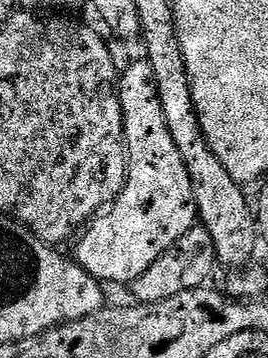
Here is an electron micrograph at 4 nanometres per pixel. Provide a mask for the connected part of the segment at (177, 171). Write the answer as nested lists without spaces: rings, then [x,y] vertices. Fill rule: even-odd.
[[[128,120],[124,121],[124,147],[127,157],[127,179],[123,191],[102,214],[96,215],[86,225],[83,237],[75,248],[73,259],[82,266],[92,278],[100,282],[130,285],[161,254],[165,254],[193,227],[193,196],[189,191],[187,168],[179,156],[170,132],[162,137],[145,138],[145,128],[135,128]]]

